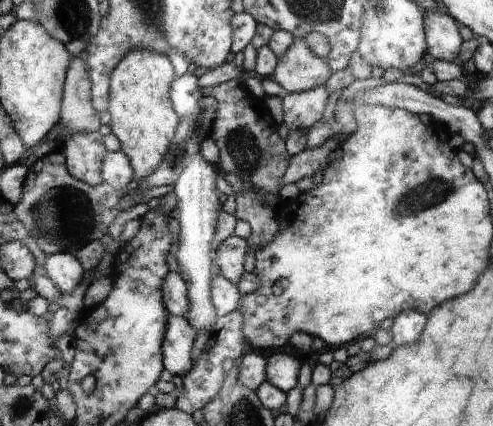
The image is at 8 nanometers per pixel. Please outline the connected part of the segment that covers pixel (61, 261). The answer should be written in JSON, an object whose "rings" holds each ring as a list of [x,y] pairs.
{"rings":[[[59,253],[46,257],[43,263],[46,275],[54,282],[61,293],[72,291],[82,282],[85,269],[72,253]]]}

